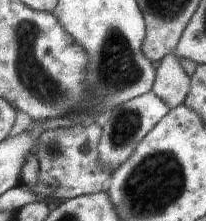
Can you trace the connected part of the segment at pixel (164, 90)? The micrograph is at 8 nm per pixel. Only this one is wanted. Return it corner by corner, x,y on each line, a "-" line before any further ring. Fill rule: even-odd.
171,53
159,64
158,80
154,84
153,94
172,109
184,104
190,92
190,83
190,76
183,70
180,59

